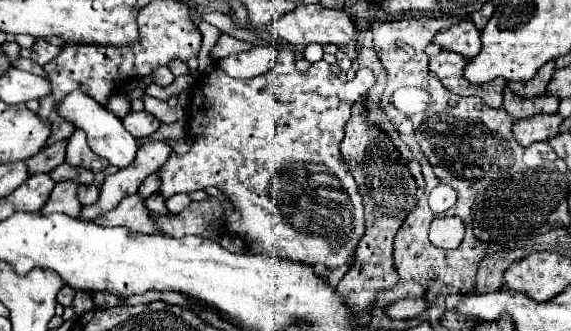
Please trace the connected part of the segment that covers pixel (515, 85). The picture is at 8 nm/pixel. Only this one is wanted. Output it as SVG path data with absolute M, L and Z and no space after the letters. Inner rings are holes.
M549 61L547 65L543 65L539 69L539 73L531 81L511 81L511 83L507 83L507 87L511 87L521 97L545 95L545 89L547 89L547 83L549 83L553 71L555 71L555 61Z

